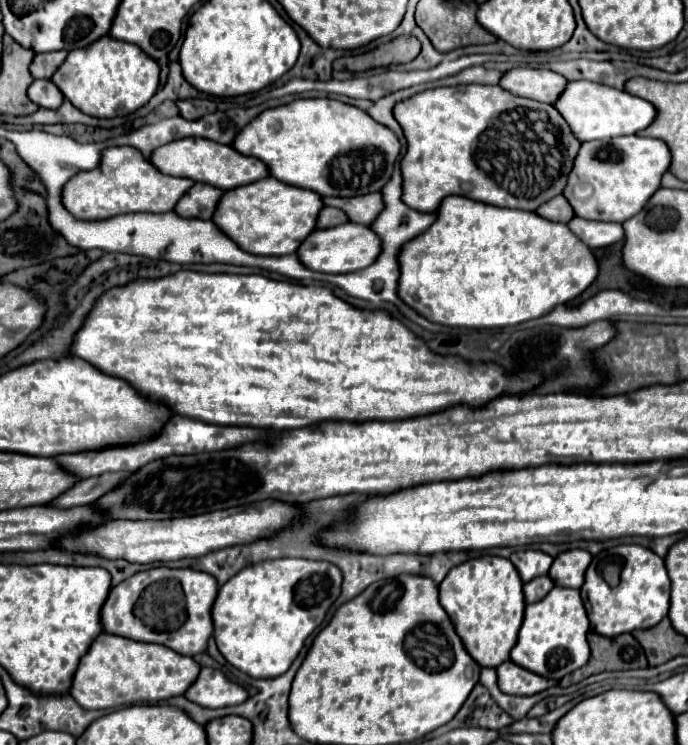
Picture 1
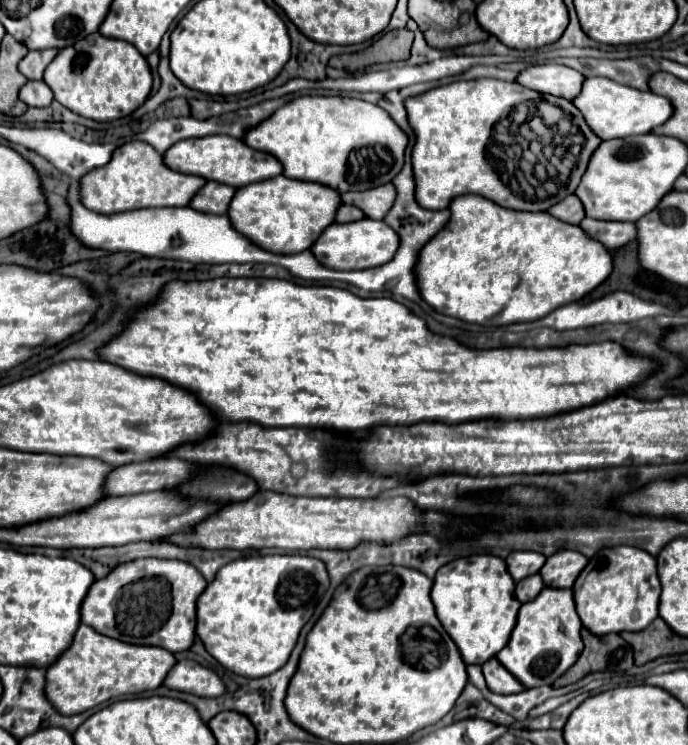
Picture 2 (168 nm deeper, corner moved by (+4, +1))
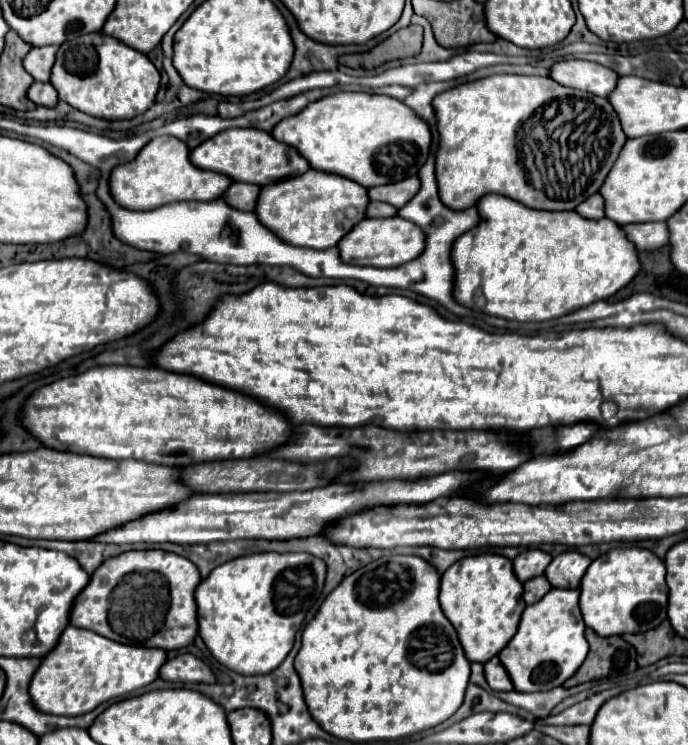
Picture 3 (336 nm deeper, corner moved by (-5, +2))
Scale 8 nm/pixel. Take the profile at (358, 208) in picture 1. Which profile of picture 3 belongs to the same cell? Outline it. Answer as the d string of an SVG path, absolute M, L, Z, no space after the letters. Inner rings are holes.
M413 176L413 178L405 178L401 182L393 182L393 184L371 188L369 190L369 198L393 204L395 208L401 208L419 192L419 188L421 188L419 176Z

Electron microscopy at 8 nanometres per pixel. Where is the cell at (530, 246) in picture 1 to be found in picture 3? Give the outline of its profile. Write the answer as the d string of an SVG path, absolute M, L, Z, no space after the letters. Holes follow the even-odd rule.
M489 194L483 196L477 204L479 208L479 216L481 222L465 232L463 236L457 238L457 242L453 244L453 266L455 266L455 300L463 306L469 306L473 310L491 314L491 316L499 316L505 320L517 320L517 322L545 322L551 318L559 318L563 314L569 314L573 310L579 310L581 306L589 306L597 300L605 300L613 294L617 294L623 286L627 286L641 270L641 262L639 262L639 252L637 248L629 242L627 234L621 230L621 226L609 218L601 218L601 220L587 220L581 218L581 214L577 212L545 212L545 210L533 210L527 206L521 206L521 202L513 202L511 198L505 196L497 196L497 194Z

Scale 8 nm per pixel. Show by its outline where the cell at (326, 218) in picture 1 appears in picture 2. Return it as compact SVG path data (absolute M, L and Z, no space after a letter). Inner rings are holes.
M340 205L338 211L336 211L336 223L346 223L346 221L356 221L356 219L362 219L364 213L358 211L358 207L352 207L352 205Z

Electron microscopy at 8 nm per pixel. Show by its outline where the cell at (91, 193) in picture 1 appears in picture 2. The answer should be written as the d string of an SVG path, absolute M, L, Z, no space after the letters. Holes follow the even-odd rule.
M130 141L112 153L110 163L92 169L80 179L80 201L86 209L104 215L140 207L186 207L204 183L202 177L168 169L162 163L162 155L148 143Z

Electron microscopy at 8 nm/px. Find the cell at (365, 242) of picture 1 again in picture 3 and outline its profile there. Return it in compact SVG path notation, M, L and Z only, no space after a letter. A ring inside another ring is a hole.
M401 216L365 218L339 242L339 252L343 262L357 266L375 266L375 268L395 268L399 264L411 262L423 250L425 250L423 230Z

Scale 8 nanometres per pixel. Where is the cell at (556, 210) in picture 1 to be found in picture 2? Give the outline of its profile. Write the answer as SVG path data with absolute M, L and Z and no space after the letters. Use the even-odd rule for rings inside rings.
M568 195L568 199L562 199L560 203L556 203L556 207L550 207L548 213L560 221L572 223L572 225L578 225L584 219L584 209L576 195Z

